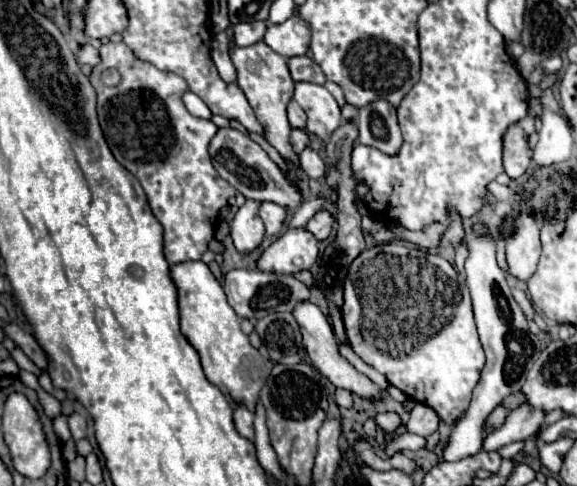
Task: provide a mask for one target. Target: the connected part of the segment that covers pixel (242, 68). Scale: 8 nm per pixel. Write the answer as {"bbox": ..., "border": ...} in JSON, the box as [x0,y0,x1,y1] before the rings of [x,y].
{"bbox":[229,41,297,163],"border":[[[263,41],[249,45],[249,47],[231,47],[229,49],[231,61],[237,69],[237,85],[243,89],[249,105],[253,107],[255,115],[259,117],[263,129],[265,129],[265,139],[285,157],[297,163],[297,155],[291,153],[291,145],[289,145],[289,131],[291,125],[287,121],[287,101],[291,101],[293,97],[293,87],[295,81],[289,75],[287,69],[287,59],[283,59],[279,53],[275,53],[271,47],[267,47]]]}

